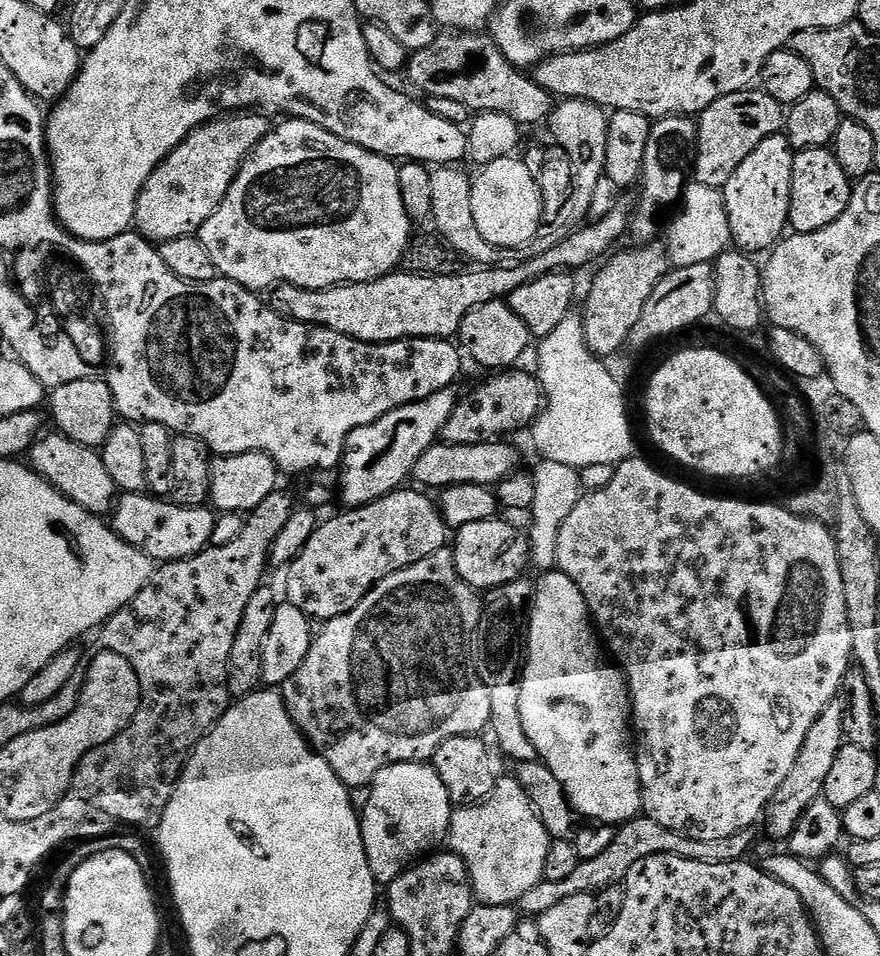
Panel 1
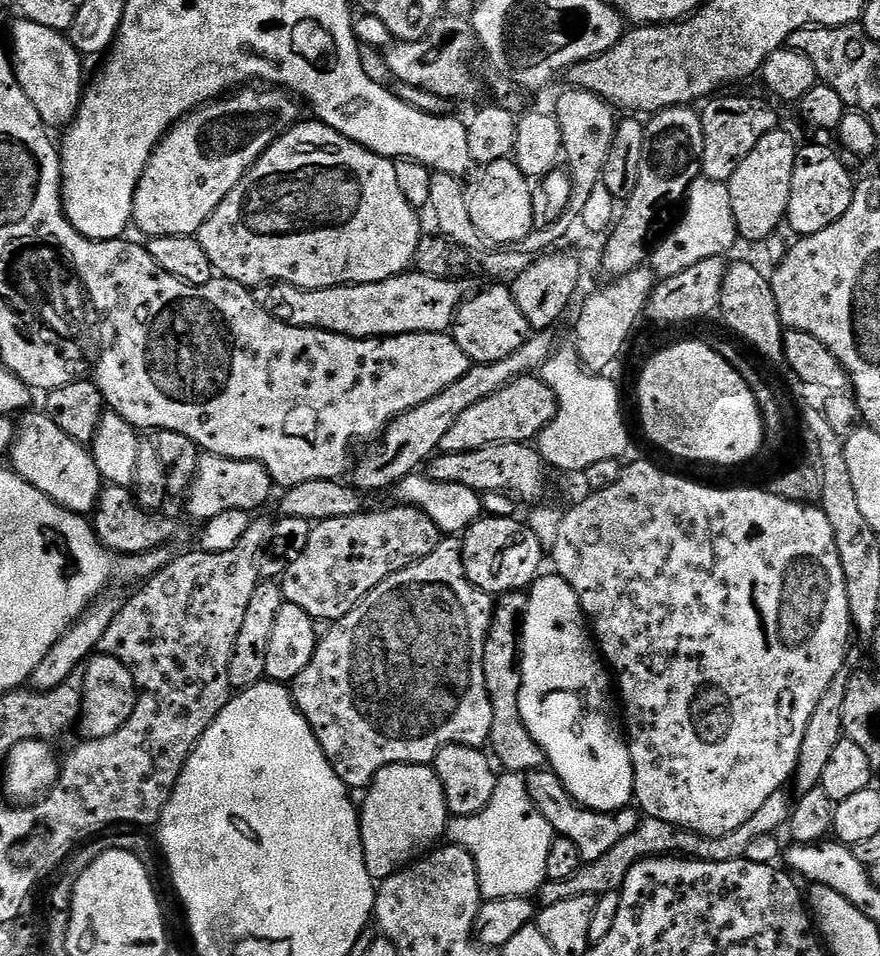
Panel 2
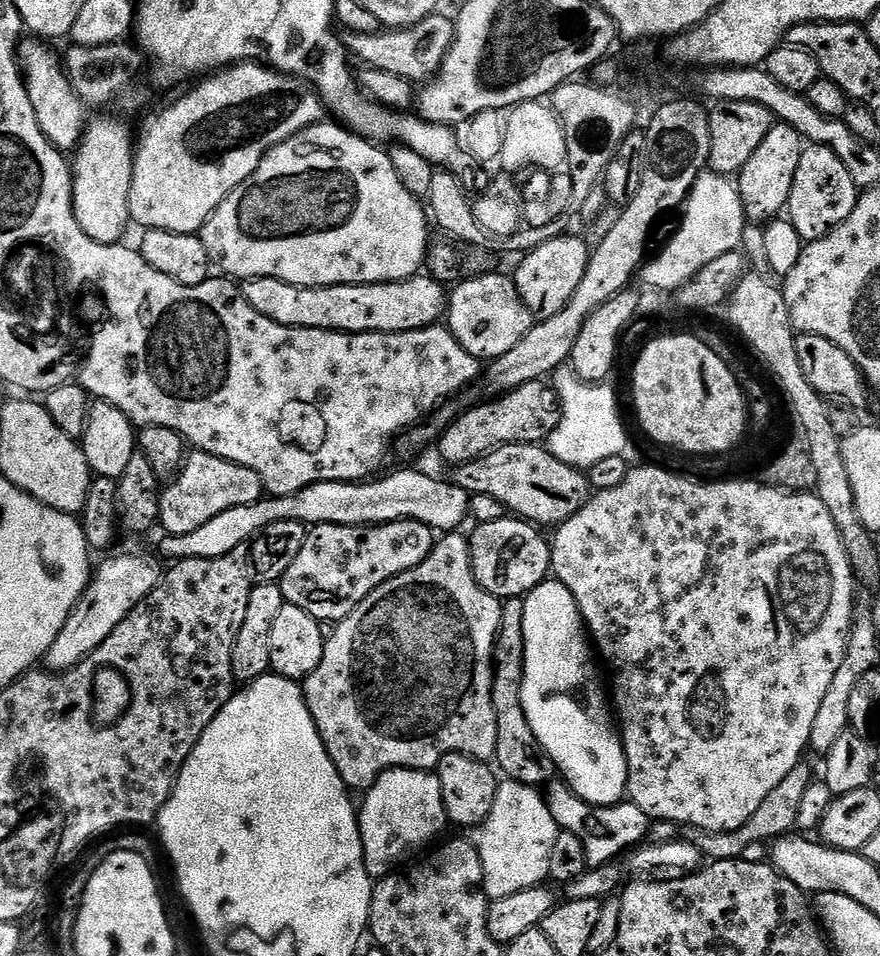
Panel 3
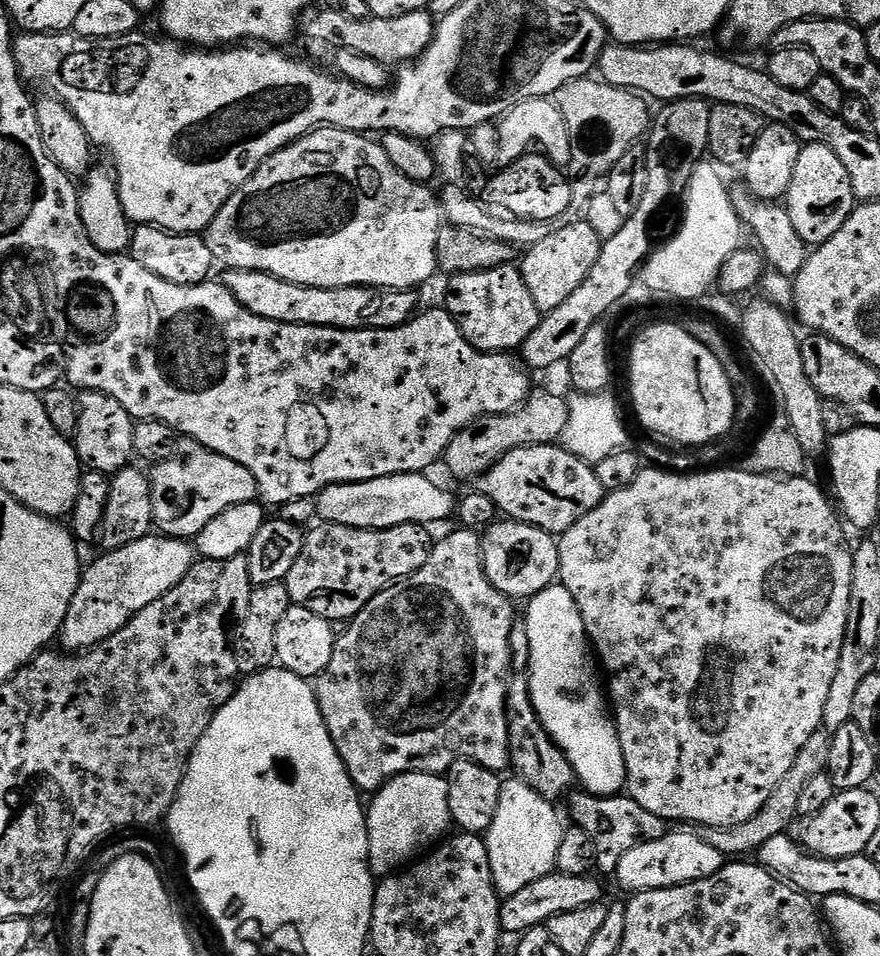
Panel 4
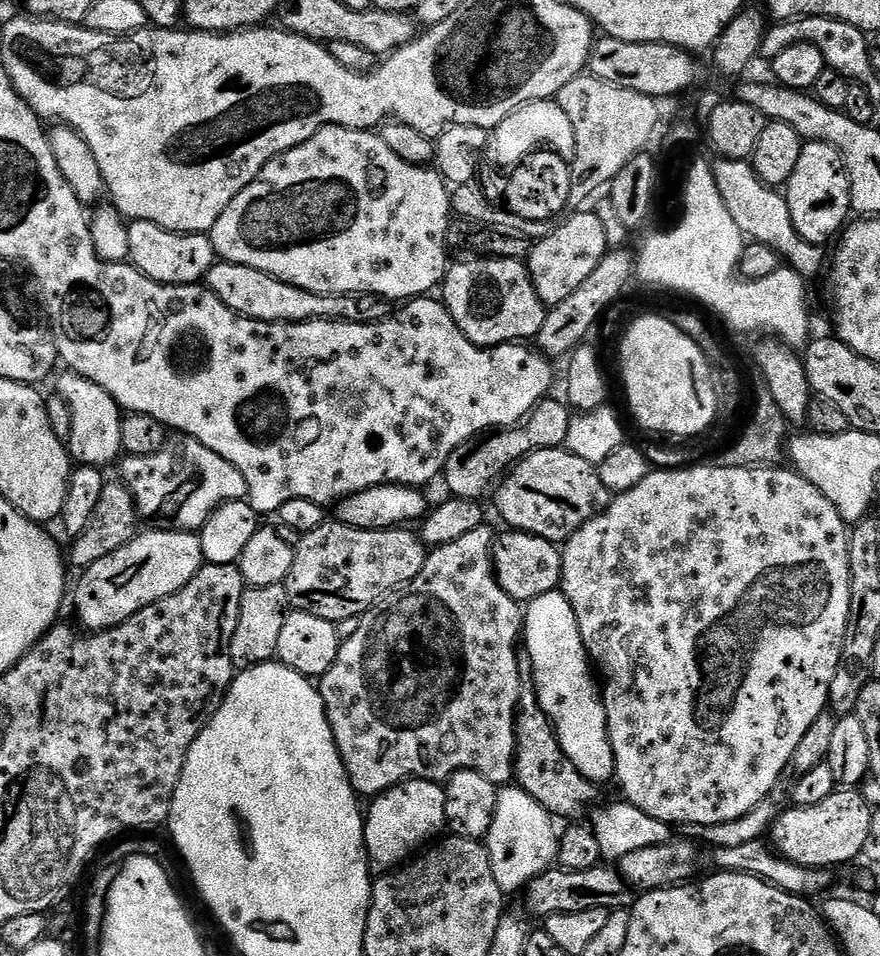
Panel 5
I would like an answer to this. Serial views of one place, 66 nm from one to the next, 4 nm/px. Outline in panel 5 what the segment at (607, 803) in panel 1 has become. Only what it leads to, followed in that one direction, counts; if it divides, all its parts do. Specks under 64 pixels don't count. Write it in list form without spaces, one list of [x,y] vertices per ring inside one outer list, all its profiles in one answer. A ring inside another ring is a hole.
[[[560,590],[527,601],[523,613],[522,644],[532,659],[538,702],[554,726],[566,758],[592,784],[603,786],[615,777],[616,763],[608,737],[602,688],[582,642],[578,618]]]

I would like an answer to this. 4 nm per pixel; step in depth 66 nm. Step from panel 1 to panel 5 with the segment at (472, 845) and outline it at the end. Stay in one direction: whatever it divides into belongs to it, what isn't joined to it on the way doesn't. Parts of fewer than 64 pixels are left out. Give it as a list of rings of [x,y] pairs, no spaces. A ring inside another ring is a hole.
[[[504,786],[496,793],[494,822],[486,837],[488,857],[498,886],[506,894],[527,889],[528,883],[556,864],[558,850],[557,821],[542,806],[534,802],[519,786]]]

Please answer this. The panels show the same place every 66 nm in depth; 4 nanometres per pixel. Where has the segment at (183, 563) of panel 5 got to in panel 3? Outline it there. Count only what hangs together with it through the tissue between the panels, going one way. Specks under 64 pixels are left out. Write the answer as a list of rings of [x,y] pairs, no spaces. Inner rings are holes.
[[[112,556],[104,565],[97,567],[92,573],[92,581],[82,598],[74,606],[70,618],[66,618],[66,626],[54,638],[54,646],[44,655],[43,663],[49,672],[68,672],[76,668],[87,656],[94,654],[110,634],[142,602],[154,591],[162,579],[161,561],[151,556]]]

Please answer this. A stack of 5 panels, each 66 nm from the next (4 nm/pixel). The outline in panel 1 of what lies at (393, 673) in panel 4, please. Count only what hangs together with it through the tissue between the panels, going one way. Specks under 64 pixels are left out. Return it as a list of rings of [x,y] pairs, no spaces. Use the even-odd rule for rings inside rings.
[[[445,546],[430,558],[422,558],[422,562],[414,562],[406,570],[398,570],[390,574],[381,582],[377,588],[372,588],[354,610],[342,614],[338,618],[327,621],[324,628],[315,633],[310,654],[306,654],[306,662],[298,666],[298,671],[290,674],[290,678],[282,685],[284,705],[295,722],[296,729],[304,736],[305,740],[312,745],[313,752],[317,752],[321,758],[338,774],[341,782],[349,788],[368,788],[372,780],[382,770],[391,764],[415,764],[417,762],[431,761],[432,756],[446,742],[446,738],[458,738],[459,736],[480,736],[481,733],[491,725],[490,694],[488,688],[482,682],[480,669],[478,667],[478,648],[472,643],[477,643],[480,630],[480,614],[482,611],[482,600],[477,589],[470,585],[458,574],[454,566],[451,547]]]

